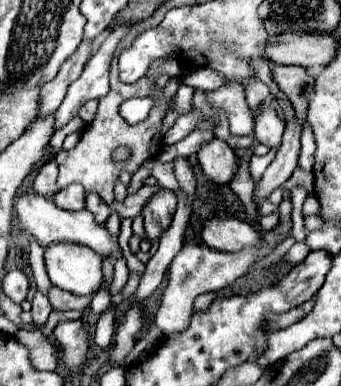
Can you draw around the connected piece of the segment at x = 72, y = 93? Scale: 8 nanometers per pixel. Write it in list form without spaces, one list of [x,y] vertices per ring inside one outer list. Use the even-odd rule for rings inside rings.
[[[121,23],[119,27],[115,27],[111,31],[111,35],[105,39],[105,43],[99,47],[99,51],[87,61],[83,73],[67,89],[67,95],[57,109],[55,127],[63,127],[71,117],[75,117],[85,101],[99,99],[109,91],[109,65],[111,65],[113,53],[131,27],[133,27],[133,23]]]

